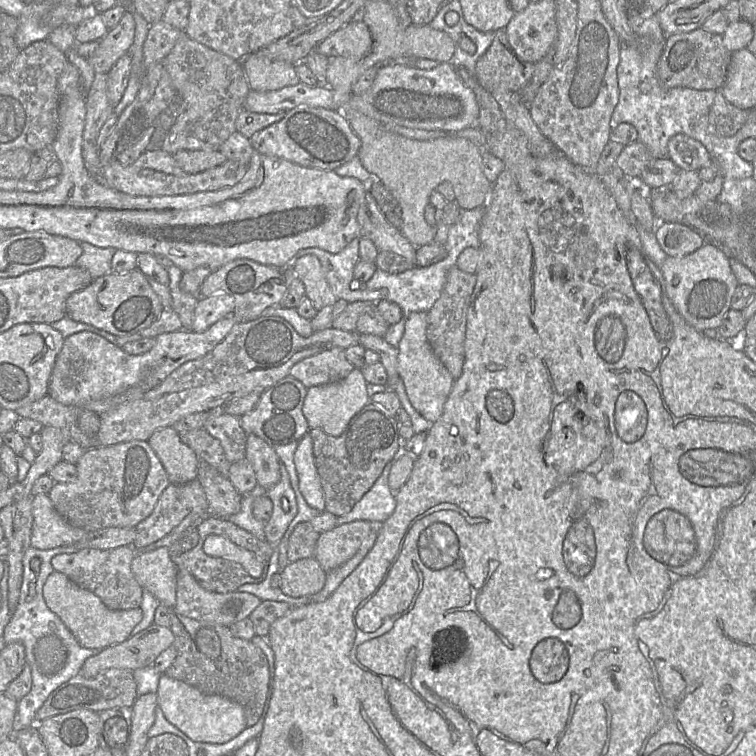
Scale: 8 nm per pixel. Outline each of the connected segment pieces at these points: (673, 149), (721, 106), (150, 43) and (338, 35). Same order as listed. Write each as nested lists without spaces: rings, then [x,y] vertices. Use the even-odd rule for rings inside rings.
[[[676,134],[669,139],[668,158],[680,170],[686,171],[699,171],[713,163],[707,149],[685,134]]]
[[[718,90],[708,113],[707,131],[720,137],[731,137],[746,123],[750,113],[751,109],[741,109],[728,102]]]
[[[160,20],[150,25],[143,46],[144,74],[153,65],[161,62],[185,32]]]
[[[353,19],[320,42],[315,50],[326,57],[361,57],[369,52],[372,37],[366,24]]]

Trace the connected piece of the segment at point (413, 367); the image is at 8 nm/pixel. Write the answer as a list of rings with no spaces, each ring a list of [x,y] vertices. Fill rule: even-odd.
[[[412,312],[406,319],[404,333],[397,346],[397,372],[415,410],[431,423],[442,415],[444,404],[455,379],[433,352],[427,339],[427,313]]]

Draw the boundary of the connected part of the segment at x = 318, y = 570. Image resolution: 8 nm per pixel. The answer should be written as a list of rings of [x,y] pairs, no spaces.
[[[314,557],[289,563],[280,574],[279,588],[290,597],[317,594],[325,585],[326,572]]]

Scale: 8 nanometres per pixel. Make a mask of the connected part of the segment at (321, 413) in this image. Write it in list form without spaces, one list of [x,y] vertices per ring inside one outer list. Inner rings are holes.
[[[354,368],[346,378],[340,381],[307,388],[302,412],[310,429],[318,428],[328,435],[340,436],[351,418],[370,402],[366,386],[367,382],[361,369]]]

